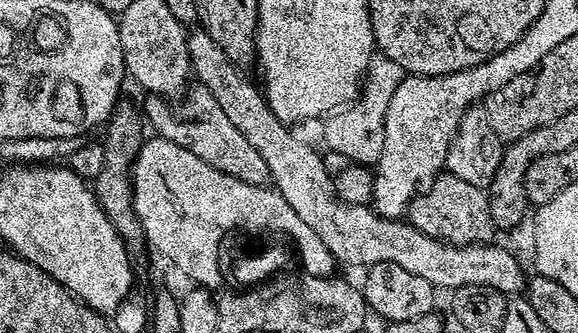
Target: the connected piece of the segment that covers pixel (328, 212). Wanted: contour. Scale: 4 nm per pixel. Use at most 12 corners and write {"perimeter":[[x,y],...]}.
{"perimeter":[[199,27],[190,72],[341,265],[520,294],[496,242],[448,244],[340,200],[333,173]]}

